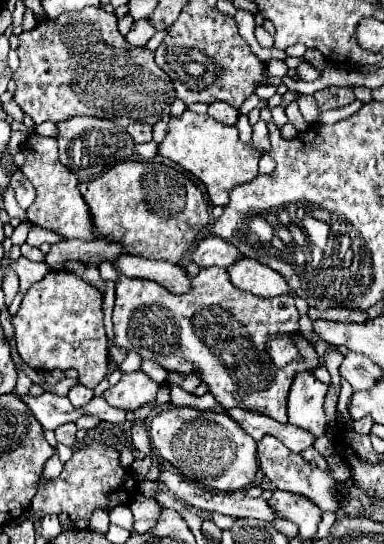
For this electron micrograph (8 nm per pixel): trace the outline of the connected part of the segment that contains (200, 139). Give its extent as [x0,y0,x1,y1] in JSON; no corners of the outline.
[158,110,262,206]

